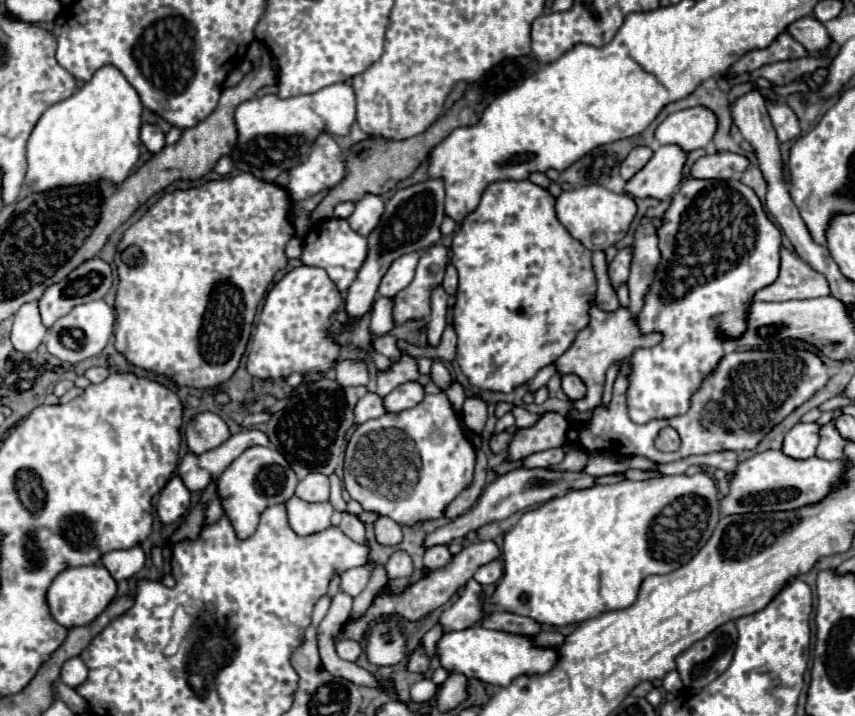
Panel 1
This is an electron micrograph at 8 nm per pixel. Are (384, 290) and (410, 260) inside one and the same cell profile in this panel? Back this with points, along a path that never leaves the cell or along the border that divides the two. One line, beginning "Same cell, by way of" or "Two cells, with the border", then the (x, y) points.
Same cell, by way of (388, 291)

